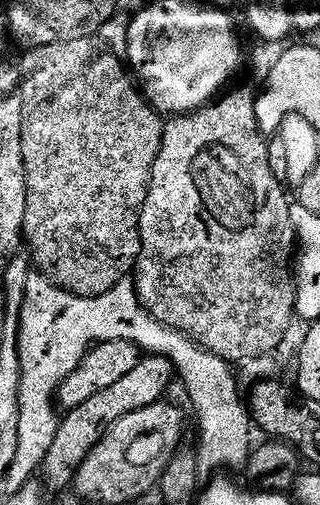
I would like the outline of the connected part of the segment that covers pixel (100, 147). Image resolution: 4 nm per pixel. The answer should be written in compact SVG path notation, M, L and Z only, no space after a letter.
M93 37L78 41L62 41L58 45L42 45L23 52L24 60L18 63L22 76L20 96L22 97L22 157L24 158L24 176L26 177L26 217L24 234L26 247L32 250L30 259L38 266L39 274L45 275L50 282L58 285L71 295L80 298L98 298L100 294L114 289L119 282L133 274L136 261L140 258L140 211L148 196L148 186L152 180L154 161L160 152L164 136L165 120L152 108L134 82L133 76L126 70L121 56L117 55L103 38Z

